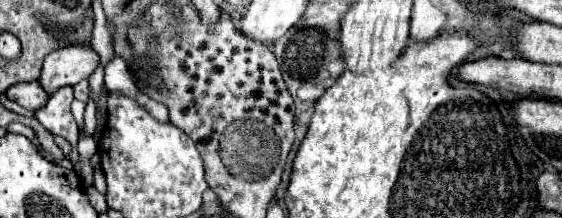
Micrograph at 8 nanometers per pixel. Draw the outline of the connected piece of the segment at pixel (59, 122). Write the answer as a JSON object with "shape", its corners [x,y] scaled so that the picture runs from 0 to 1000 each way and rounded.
{"shape":[[[112,399],[91,436],[84,491],[69,500],[62,537],[84,601],[91,601],[94,619],[116,628],[126,656],[126,702],[119,711],[119,729],[126,748],[141,748],[141,702],[137,702],[141,592],[123,500],[126,463],[130,463],[130,399]]]}

